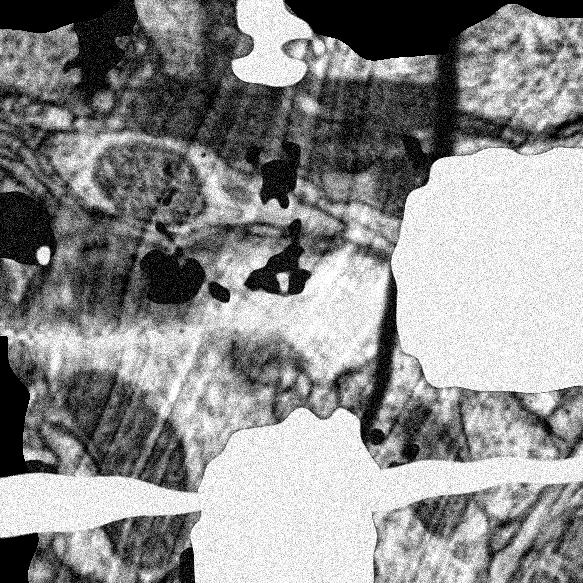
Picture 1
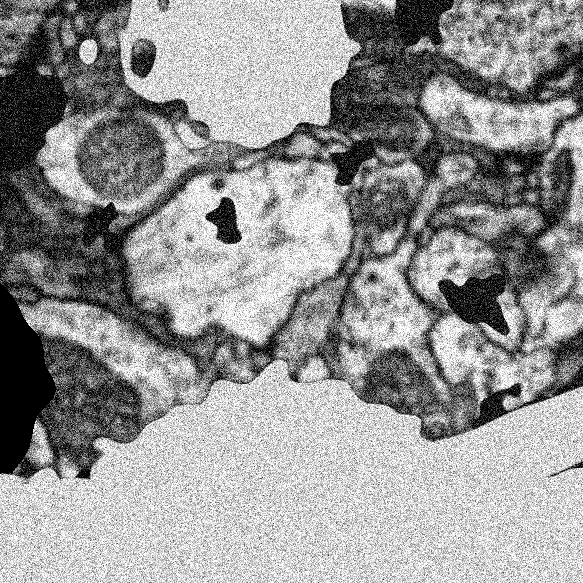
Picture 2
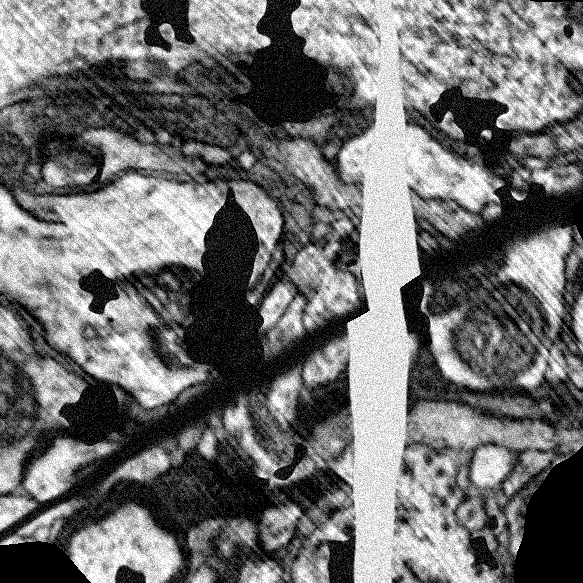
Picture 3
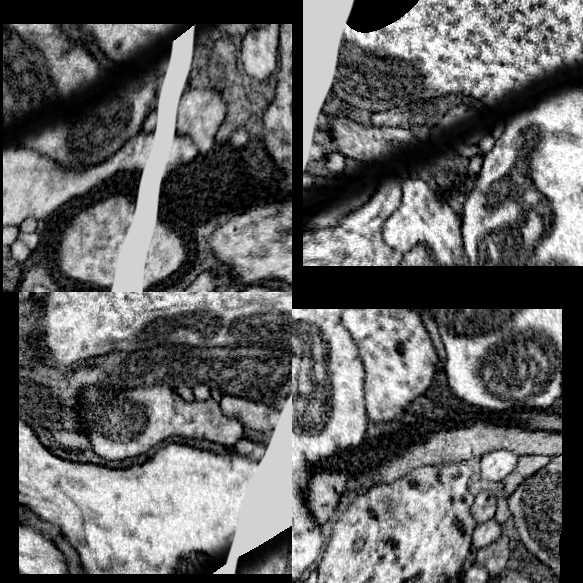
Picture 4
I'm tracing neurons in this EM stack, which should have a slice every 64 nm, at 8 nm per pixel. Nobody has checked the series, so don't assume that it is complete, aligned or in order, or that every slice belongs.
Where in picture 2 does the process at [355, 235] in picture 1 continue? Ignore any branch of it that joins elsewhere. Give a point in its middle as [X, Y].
[301, 145]

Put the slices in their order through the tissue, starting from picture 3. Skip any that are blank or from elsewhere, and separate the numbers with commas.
3, 4, 2, 1

